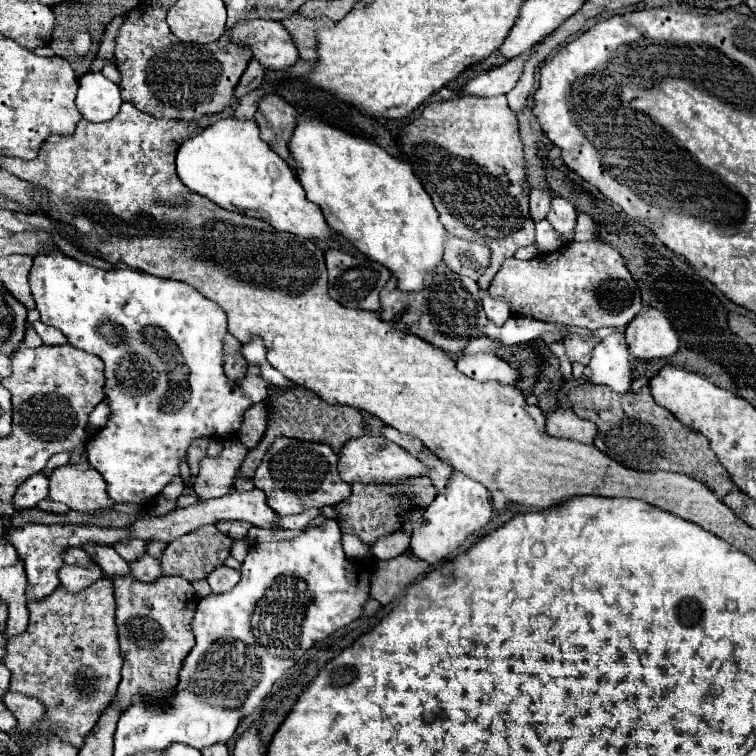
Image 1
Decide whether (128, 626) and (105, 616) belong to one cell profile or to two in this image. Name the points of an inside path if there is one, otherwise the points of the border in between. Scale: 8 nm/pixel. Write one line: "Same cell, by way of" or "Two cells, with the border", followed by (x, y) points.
Two cells, with the border (112, 579), (116, 602), (116, 625), (123, 659), (121, 668), (122, 680), (118, 685), (116, 695)

